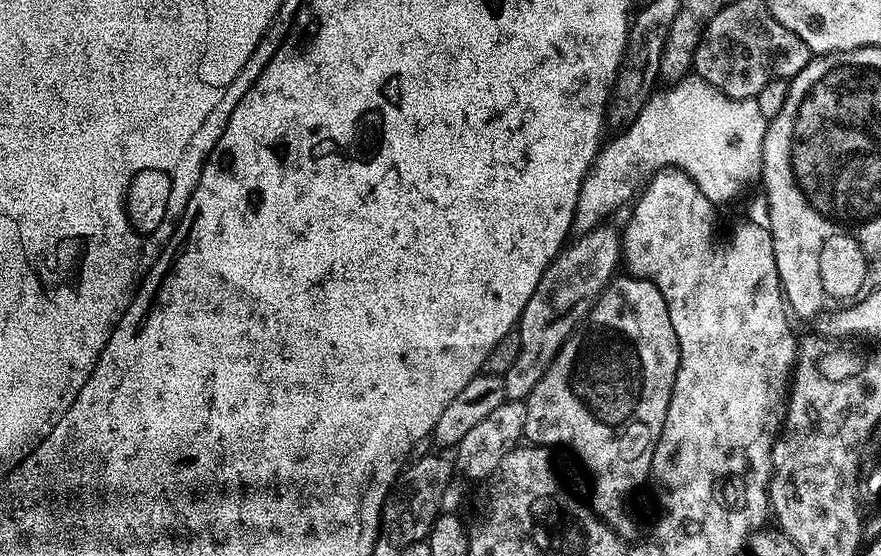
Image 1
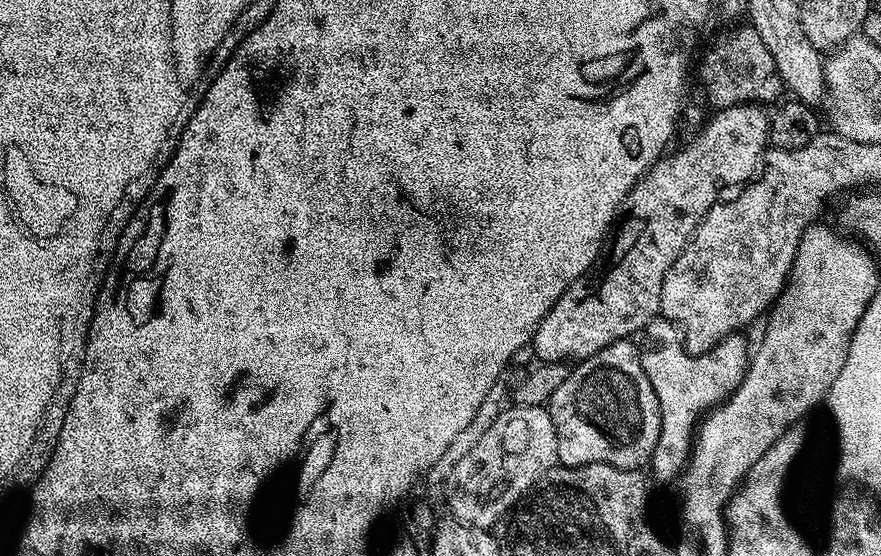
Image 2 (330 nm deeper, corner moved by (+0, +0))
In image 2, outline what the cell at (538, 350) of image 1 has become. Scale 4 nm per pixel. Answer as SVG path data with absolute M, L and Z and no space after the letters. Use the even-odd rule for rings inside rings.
M759 104L736 105L713 111L699 133L701 136L685 152L661 156L644 173L644 177L628 191L622 206L616 211L616 222L592 267L564 291L558 302L554 302L532 335L530 348L536 351L537 361L559 364L585 360L616 340L635 337L635 332L637 335L657 316L662 298L662 282L670 266L680 257L681 250L688 245L692 233L704 221L704 215L721 199L720 184L743 186L757 175L758 165L770 144L770 116L767 111L763 111L765 109Z

